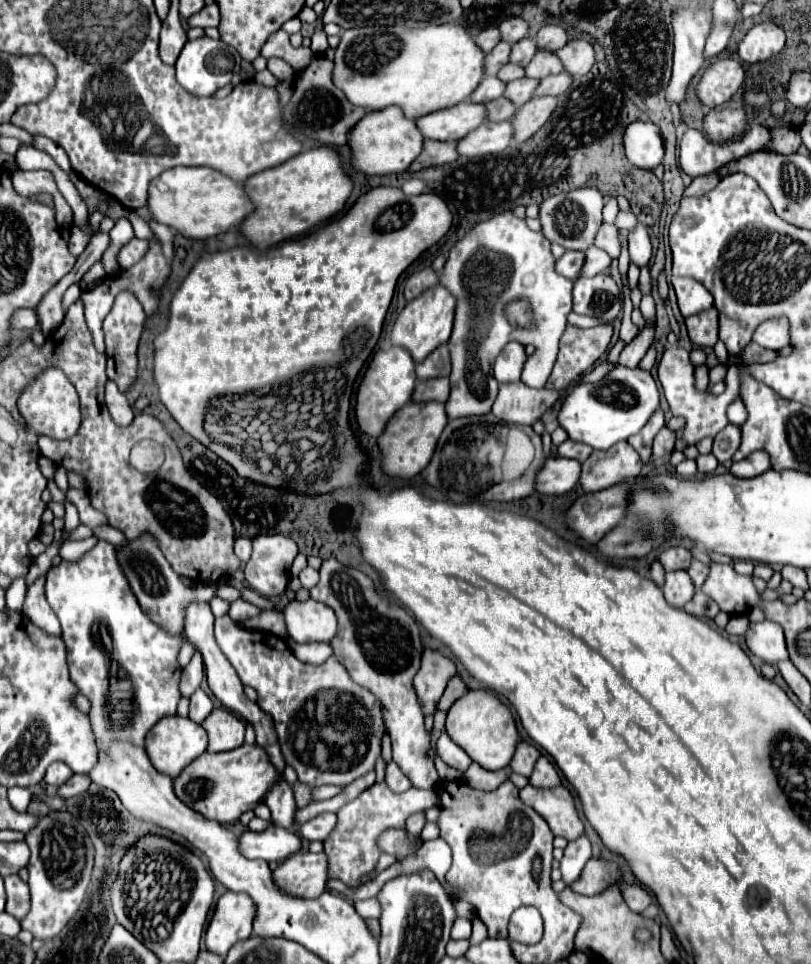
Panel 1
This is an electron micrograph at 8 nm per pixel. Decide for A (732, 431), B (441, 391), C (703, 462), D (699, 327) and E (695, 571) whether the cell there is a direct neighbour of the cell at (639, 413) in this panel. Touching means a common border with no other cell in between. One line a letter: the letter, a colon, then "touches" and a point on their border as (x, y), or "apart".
A: apart
B: apart
C: apart
D: apart
E: apart

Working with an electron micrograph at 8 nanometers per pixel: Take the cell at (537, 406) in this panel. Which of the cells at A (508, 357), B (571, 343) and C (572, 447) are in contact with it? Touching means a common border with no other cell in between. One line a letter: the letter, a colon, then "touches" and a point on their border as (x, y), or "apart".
A: touches (509, 381)
B: touches (554, 390)
C: apart

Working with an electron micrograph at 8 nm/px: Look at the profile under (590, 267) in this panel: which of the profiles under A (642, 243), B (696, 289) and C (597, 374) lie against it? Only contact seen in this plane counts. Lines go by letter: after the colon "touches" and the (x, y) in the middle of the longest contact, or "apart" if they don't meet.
A: apart
B: apart
C: apart

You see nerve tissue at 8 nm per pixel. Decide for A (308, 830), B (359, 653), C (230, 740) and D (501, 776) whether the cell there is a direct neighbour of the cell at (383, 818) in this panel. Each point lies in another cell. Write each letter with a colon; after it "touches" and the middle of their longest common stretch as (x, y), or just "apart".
A: touches (333, 828)
B: touches (422, 788)
C: apart
D: apart

